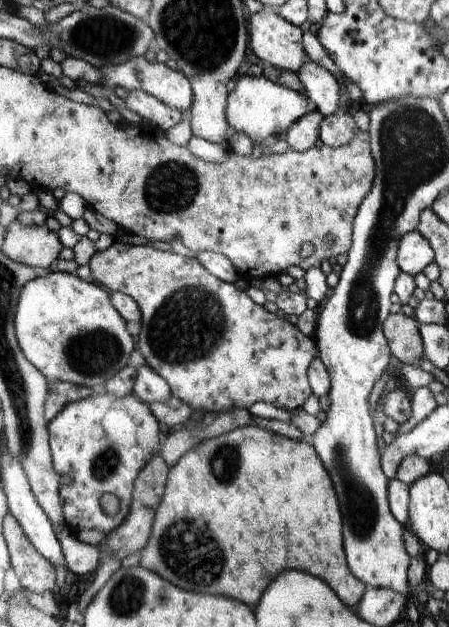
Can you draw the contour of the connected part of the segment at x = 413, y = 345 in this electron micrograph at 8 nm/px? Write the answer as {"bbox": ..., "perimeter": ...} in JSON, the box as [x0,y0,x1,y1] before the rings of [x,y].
{"bbox":[382,311,424,367],"perimeter":[[[402,311],[389,314],[383,322],[382,330],[390,352],[402,364],[420,367],[424,355],[424,343],[418,330],[418,321]]]}

